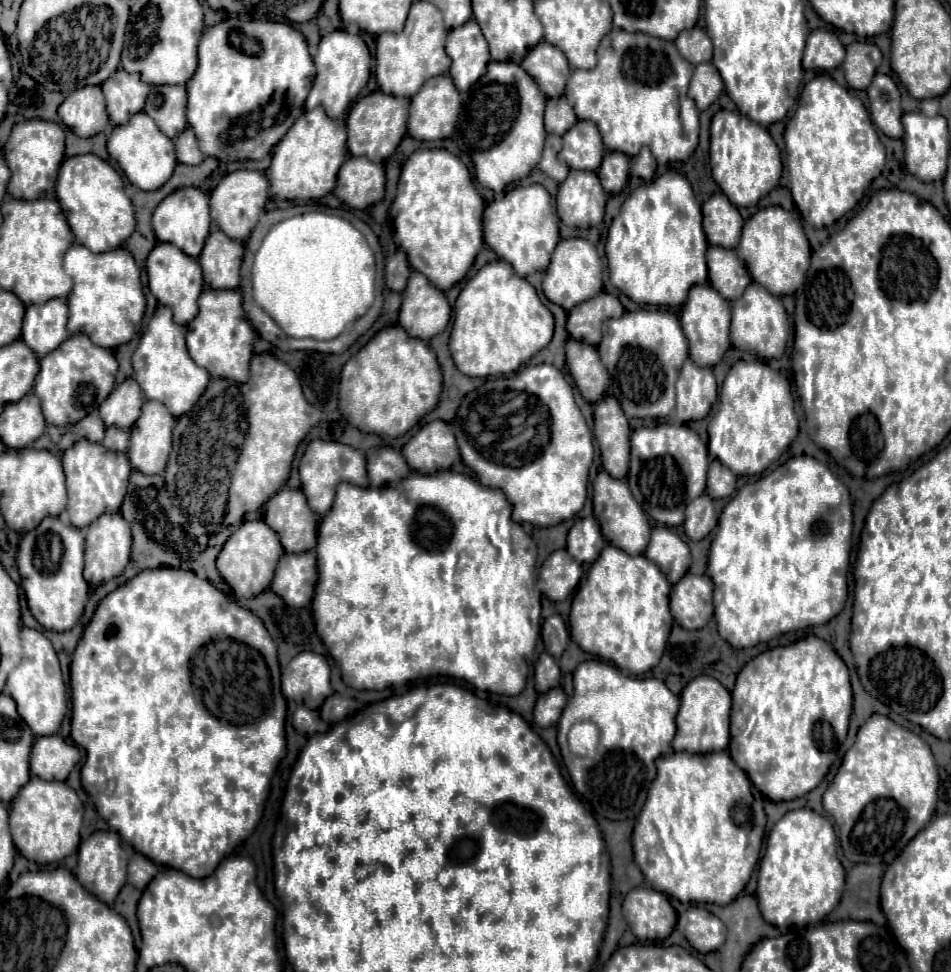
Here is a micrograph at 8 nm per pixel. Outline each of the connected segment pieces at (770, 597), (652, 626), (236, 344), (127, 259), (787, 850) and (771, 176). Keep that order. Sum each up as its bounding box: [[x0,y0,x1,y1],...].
[[708,456,852,648],[572,544,672,676],[186,290,254,382],[64,244,146,348],[756,808,844,928],[710,110,782,206]]

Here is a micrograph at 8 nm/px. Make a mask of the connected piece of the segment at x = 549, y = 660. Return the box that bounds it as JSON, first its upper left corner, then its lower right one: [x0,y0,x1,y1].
[534,654,560,694]

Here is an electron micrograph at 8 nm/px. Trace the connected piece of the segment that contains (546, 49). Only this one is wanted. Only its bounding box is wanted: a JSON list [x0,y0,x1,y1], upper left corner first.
[520,40,570,98]

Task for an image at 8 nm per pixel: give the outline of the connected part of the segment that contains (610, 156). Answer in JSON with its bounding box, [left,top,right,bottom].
[598,152,630,194]

